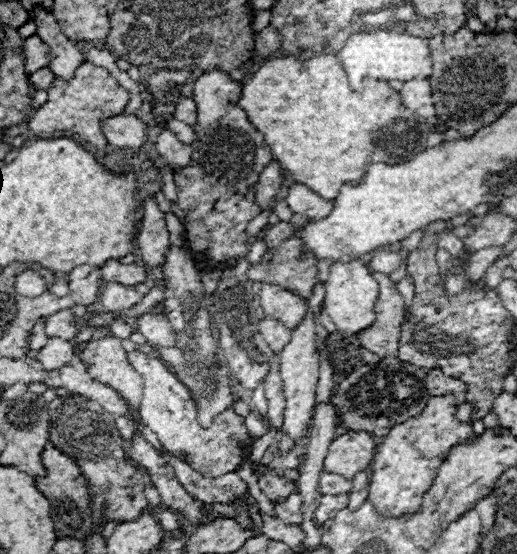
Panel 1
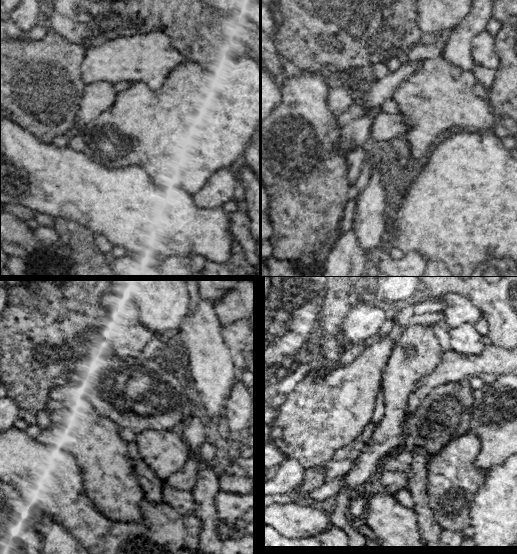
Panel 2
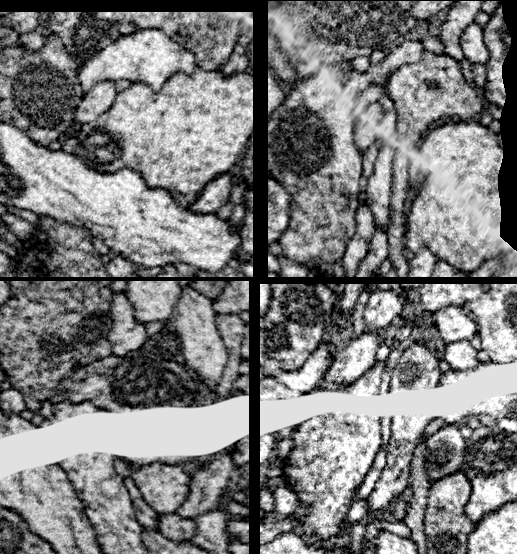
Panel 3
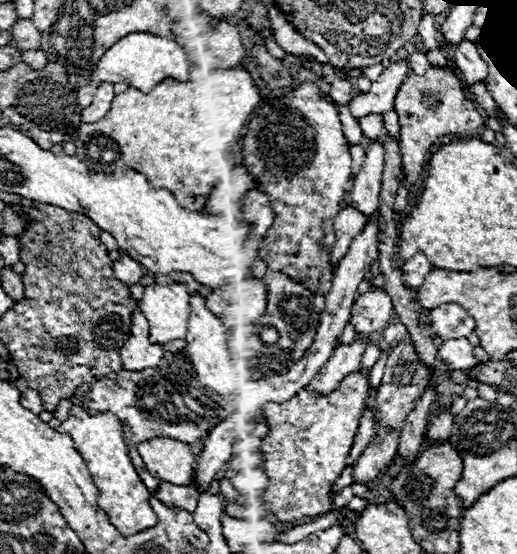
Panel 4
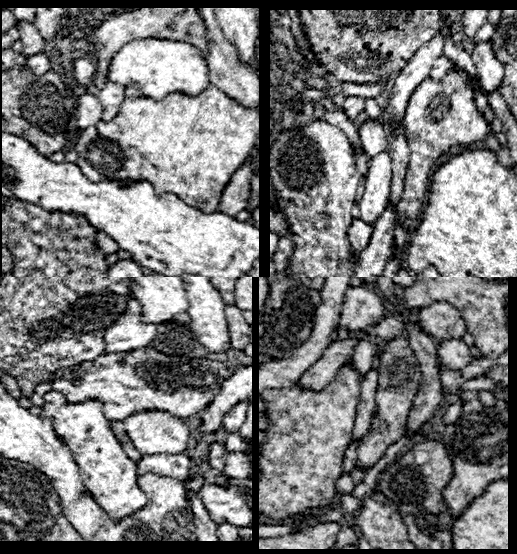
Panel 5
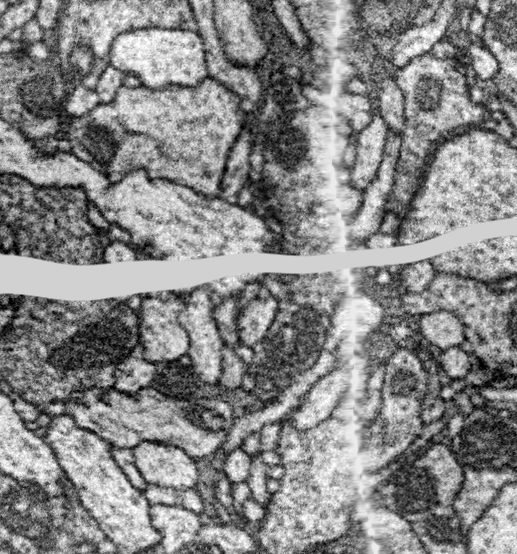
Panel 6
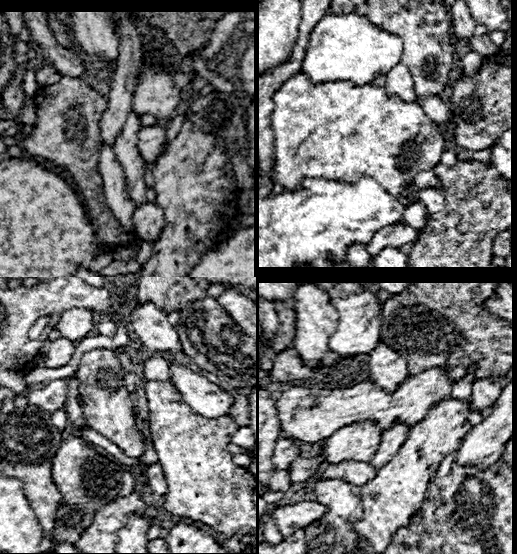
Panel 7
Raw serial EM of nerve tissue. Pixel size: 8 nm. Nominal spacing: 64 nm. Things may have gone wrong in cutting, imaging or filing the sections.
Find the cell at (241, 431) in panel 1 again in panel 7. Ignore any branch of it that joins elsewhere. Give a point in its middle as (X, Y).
(204, 486)

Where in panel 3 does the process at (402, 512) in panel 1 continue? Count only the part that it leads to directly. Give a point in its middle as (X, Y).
(108, 506)

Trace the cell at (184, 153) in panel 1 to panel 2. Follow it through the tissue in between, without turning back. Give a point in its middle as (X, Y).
(356, 134)

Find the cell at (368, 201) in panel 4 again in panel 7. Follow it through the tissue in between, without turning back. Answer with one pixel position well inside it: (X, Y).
(126, 147)

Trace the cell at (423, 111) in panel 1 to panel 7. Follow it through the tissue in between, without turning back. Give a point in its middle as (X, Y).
(399, 82)

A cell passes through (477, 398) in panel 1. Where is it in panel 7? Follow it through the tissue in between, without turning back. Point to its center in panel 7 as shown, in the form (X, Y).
(436, 320)

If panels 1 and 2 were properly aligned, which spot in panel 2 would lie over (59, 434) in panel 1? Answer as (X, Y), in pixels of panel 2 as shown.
(465, 420)

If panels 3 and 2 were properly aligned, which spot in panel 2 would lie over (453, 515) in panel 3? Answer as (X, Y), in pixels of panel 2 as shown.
(459, 474)

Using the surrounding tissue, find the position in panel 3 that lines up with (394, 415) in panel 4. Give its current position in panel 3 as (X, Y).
(407, 440)

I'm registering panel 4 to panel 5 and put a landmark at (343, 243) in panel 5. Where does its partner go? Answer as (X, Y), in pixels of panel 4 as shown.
(334, 227)

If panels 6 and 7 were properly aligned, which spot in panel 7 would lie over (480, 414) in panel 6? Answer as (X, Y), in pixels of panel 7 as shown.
(34, 401)

